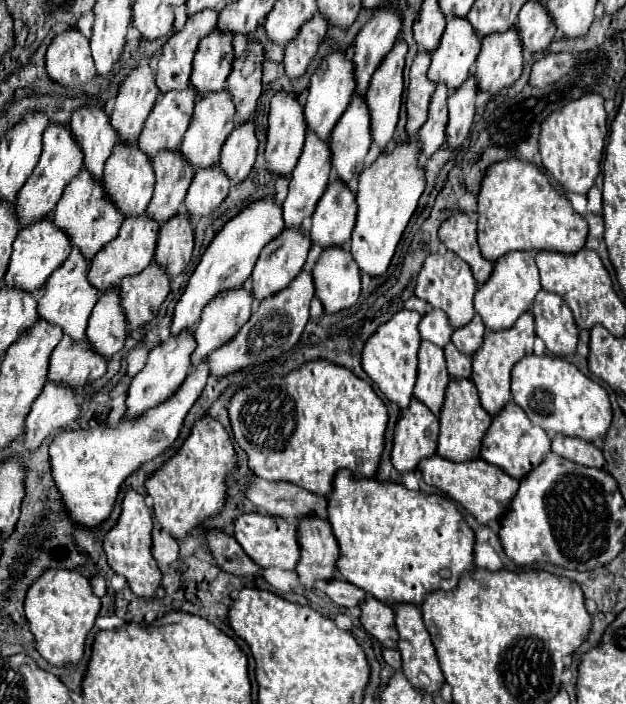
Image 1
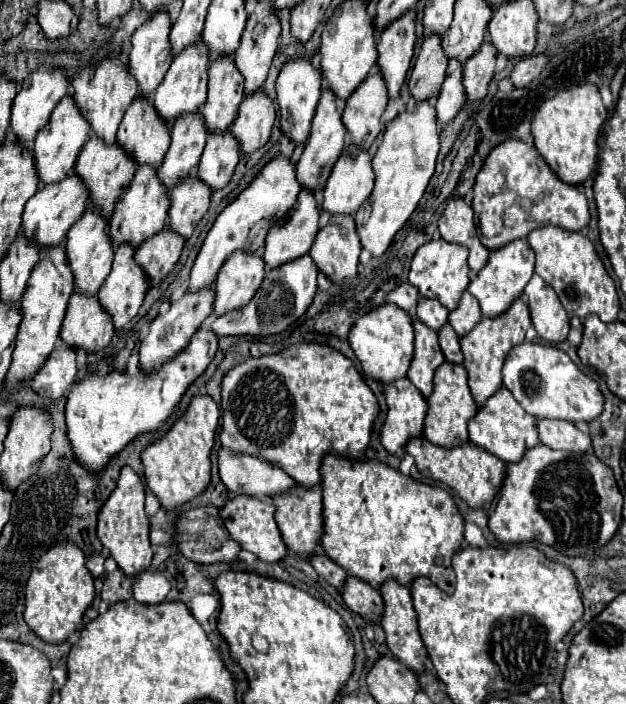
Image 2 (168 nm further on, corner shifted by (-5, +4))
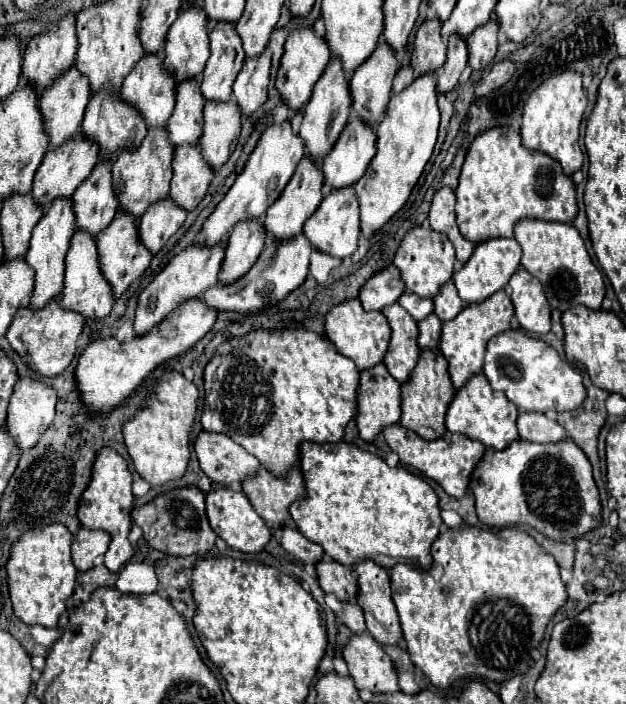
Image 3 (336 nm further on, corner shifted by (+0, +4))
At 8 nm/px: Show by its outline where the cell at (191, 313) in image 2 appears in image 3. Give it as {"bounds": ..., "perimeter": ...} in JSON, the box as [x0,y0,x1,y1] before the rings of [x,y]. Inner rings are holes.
{"bounds":[134,244,224,336],"perimeter":[[[218,244],[212,250],[204,248],[204,246],[190,246],[184,252],[176,254],[166,264],[166,268],[152,280],[152,284],[148,288],[144,288],[142,294],[140,294],[138,310],[136,310],[136,320],[134,320],[134,332],[136,332],[136,336],[148,334],[168,314],[172,314],[174,310],[178,310],[188,300],[202,298],[204,292],[218,282],[218,272],[220,272],[222,258],[224,258],[224,244]]]}

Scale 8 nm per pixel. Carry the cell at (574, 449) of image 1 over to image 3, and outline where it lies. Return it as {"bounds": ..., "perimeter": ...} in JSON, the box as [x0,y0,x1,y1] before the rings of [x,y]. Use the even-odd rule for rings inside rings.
{"bounds":[518,412,568,444],"perimeter":[[[520,412],[518,430],[520,430],[520,438],[528,440],[528,442],[554,444],[554,442],[568,438],[566,428],[558,426],[556,420],[548,418],[546,414],[540,414],[540,412]]]}

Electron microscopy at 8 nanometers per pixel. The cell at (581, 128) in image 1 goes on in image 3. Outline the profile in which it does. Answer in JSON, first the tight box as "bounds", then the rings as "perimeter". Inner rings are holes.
{"bounds":[522,72,588,176],"perimeter":[[[562,72],[556,74],[548,80],[544,80],[528,98],[524,106],[524,116],[522,116],[522,144],[530,150],[542,150],[544,154],[552,156],[554,160],[560,162],[562,170],[572,176],[576,170],[582,168],[584,154],[578,144],[580,136],[580,124],[584,118],[588,106],[586,92],[582,88],[582,76],[574,72]]]}

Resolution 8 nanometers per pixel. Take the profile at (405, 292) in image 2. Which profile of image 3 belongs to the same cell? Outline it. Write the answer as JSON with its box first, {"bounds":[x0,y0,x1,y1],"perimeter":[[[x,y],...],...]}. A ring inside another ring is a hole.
{"bounds":[360,266,406,310],"perimeter":[[[388,266],[386,270],[372,276],[360,290],[360,302],[366,310],[382,310],[390,304],[396,304],[404,294],[406,286],[396,270],[396,266]]]}

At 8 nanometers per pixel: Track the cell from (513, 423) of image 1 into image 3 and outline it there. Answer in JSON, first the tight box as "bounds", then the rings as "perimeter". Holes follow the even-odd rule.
{"bounds":[446,374,520,450],"perimeter":[[[478,374],[478,378],[470,382],[470,386],[456,392],[454,402],[450,404],[446,414],[446,428],[454,434],[478,440],[486,448],[504,450],[506,446],[510,446],[514,440],[520,438],[516,418],[518,418],[518,408],[502,392],[494,392],[484,374]]]}

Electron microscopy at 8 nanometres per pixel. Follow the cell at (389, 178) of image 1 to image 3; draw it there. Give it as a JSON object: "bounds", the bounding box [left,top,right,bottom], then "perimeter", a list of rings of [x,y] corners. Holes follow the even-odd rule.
{"bounds":[354,74,440,240],"perimeter":[[[424,74],[416,78],[406,90],[390,98],[386,116],[376,126],[378,152],[370,164],[370,174],[366,174],[366,178],[354,186],[360,204],[360,234],[366,240],[370,240],[382,226],[386,226],[390,218],[408,202],[414,186],[424,172],[426,162],[432,156],[440,124],[436,98],[434,74]]]}

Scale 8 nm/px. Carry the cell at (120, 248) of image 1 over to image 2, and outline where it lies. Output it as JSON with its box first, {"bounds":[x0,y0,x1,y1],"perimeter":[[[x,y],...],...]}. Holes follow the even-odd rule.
{"bounds":[109,166,171,248],"perimeter":[[[139,166],[135,178],[131,180],[131,186],[123,190],[123,198],[119,198],[119,206],[115,206],[115,214],[109,220],[109,236],[113,240],[113,248],[123,242],[129,242],[137,248],[145,238],[163,230],[167,224],[169,208],[171,200],[167,190],[163,190],[163,184],[159,182],[157,170],[151,170],[151,166]]]}

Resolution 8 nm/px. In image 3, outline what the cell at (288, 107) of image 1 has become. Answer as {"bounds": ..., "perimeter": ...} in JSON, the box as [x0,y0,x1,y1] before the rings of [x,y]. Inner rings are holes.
{"bounds":[276,28,332,112],"perimeter":[[[312,28],[294,30],[288,36],[288,40],[284,44],[284,54],[280,58],[280,68],[278,68],[278,74],[276,74],[276,90],[280,92],[282,100],[288,104],[290,110],[294,110],[294,112],[304,110],[306,102],[312,96],[312,88],[318,82],[318,78],[322,76],[330,58],[332,58],[332,54],[330,54],[326,42],[322,38],[316,38]]]}

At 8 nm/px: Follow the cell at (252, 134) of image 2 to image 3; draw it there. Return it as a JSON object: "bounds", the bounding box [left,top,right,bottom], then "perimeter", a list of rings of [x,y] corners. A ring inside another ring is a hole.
{"bounds":[234,52,270,116],"perimeter":[[[270,52],[262,54],[262,58],[254,58],[254,62],[244,62],[244,68],[234,82],[234,96],[242,116],[252,116],[254,110],[268,100],[268,76]]]}

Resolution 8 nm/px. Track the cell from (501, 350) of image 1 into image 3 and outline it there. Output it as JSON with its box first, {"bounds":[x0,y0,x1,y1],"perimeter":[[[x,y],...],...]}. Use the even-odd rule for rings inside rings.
{"bounds":[440,290,514,390],"perimeter":[[[498,290],[496,294],[486,298],[486,302],[480,302],[480,304],[474,304],[474,306],[466,306],[458,314],[458,318],[442,324],[440,350],[444,352],[444,358],[450,362],[450,378],[454,382],[456,390],[466,386],[472,376],[482,372],[484,352],[486,352],[488,342],[494,336],[510,330],[512,316],[514,316],[514,306],[512,306],[510,296],[504,290]]]}

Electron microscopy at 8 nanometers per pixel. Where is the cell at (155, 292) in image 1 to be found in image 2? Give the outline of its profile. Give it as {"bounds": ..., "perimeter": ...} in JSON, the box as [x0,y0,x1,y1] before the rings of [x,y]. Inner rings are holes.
{"bounds":[135,228,183,284],"perimeter":[[[163,228],[163,232],[155,234],[155,238],[147,238],[139,250],[135,250],[137,264],[147,272],[151,284],[161,282],[177,264],[183,250],[183,236]]]}

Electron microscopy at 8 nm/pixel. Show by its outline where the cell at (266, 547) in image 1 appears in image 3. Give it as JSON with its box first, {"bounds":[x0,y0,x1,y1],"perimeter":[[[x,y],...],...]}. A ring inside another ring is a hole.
{"bounds":[206,488,272,554],"perimeter":[[[216,488],[216,490],[208,492],[206,494],[206,514],[208,514],[212,530],[222,540],[226,540],[226,544],[232,550],[238,550],[238,552],[244,552],[244,554],[258,554],[266,548],[266,544],[272,538],[268,526],[256,514],[256,510],[252,508],[252,504],[250,504],[250,500],[246,498],[244,492],[234,492],[230,488]]]}

